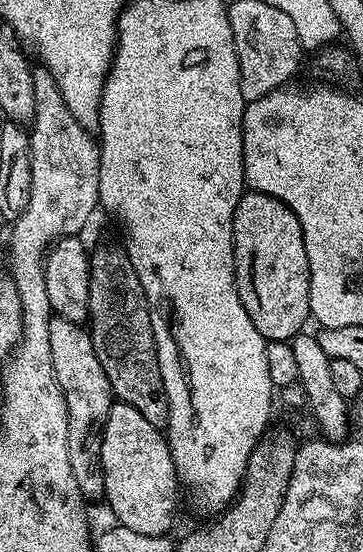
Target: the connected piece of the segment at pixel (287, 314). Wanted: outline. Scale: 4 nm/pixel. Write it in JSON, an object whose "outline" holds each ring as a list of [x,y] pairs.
{"outline":[[[253,190],[243,191],[240,202],[236,206],[236,214],[234,215],[234,284],[238,288],[238,297],[244,306],[244,310],[248,310],[248,318],[252,318],[252,326],[256,326],[256,330],[260,330],[260,334],[266,341],[268,340],[289,340],[293,341],[294,337],[303,331],[302,328],[311,319],[310,314],[310,271],[308,270],[308,258],[304,250],[304,234],[300,222],[296,218],[296,214],[287,204],[280,202],[275,196],[270,196],[266,192],[255,192]]]}

